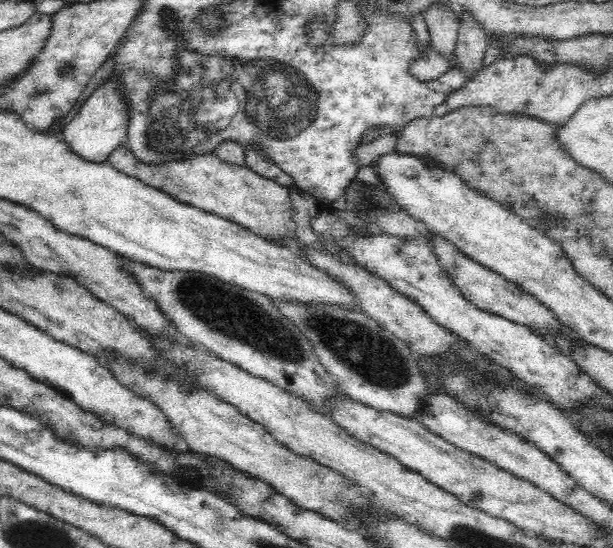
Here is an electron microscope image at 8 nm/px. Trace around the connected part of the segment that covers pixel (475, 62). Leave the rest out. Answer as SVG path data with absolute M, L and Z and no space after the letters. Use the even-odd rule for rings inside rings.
M464 14L459 23L459 34L455 45L457 66L472 78L482 70L484 50L489 46L489 35L471 14Z

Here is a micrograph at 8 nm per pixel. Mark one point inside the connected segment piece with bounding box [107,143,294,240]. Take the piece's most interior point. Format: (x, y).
(207, 182)

